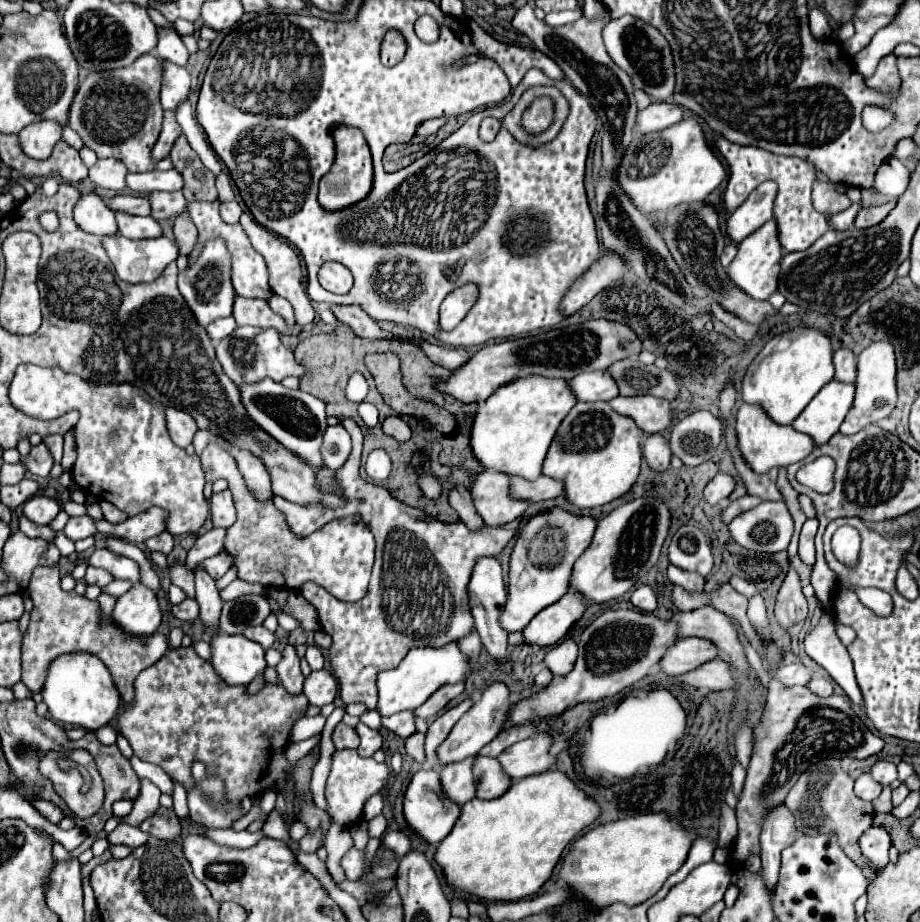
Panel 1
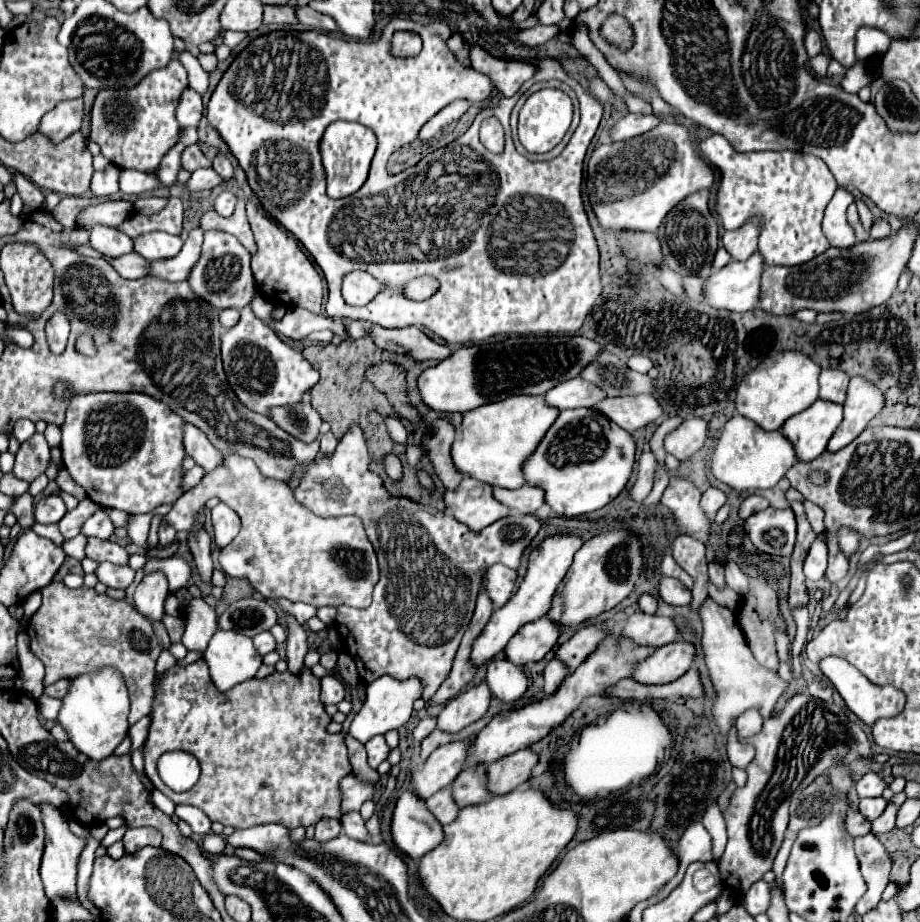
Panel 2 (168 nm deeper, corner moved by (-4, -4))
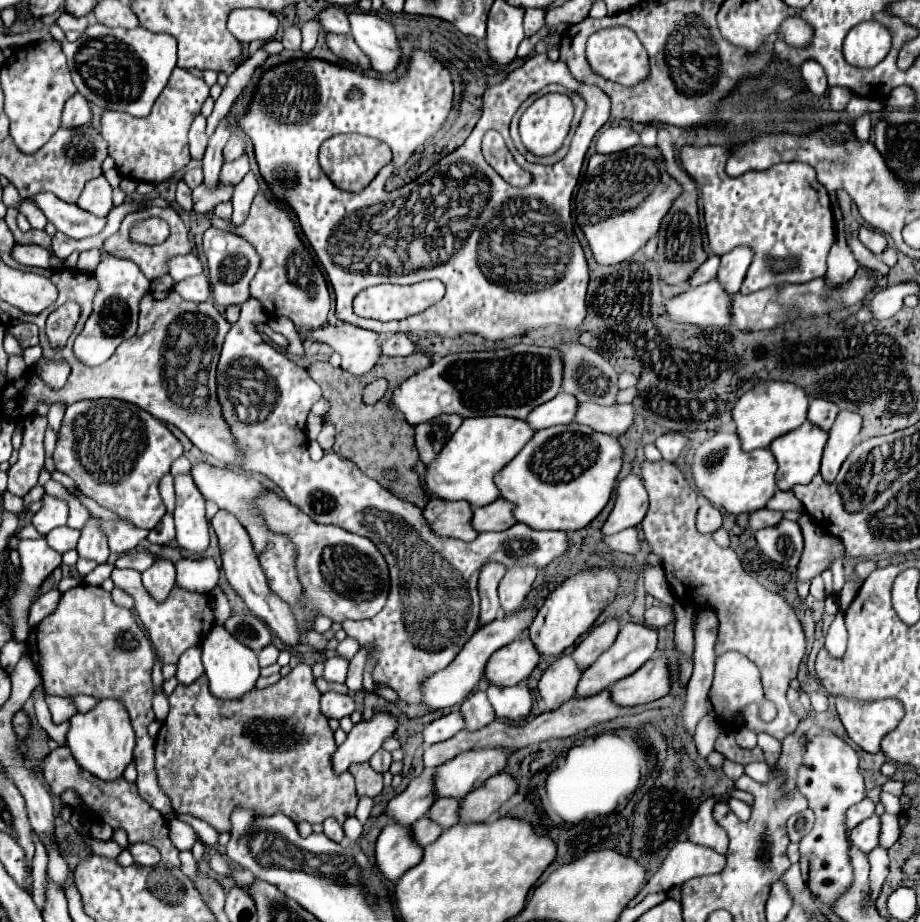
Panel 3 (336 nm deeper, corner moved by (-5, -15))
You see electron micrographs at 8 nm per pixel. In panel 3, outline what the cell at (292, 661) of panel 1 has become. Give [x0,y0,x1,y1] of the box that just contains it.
[210,512,300,644]

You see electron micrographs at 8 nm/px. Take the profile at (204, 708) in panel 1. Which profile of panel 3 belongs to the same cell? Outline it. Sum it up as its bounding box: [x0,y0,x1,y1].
[156,662,358,832]

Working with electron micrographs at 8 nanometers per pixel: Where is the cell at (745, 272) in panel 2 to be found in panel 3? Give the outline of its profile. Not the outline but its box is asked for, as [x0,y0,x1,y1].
[664,280,730,328]

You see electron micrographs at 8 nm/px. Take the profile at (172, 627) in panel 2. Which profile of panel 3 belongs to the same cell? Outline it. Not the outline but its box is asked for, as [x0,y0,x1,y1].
[112,568,214,664]

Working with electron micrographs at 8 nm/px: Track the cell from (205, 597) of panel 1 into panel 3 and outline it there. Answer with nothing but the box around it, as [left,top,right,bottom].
[174,472,210,554]

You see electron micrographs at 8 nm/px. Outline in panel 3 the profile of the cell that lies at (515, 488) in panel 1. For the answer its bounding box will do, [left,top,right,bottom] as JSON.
[472,498,516,532]

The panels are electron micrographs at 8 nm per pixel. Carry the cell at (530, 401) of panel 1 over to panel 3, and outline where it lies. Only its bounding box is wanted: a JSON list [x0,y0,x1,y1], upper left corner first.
[424,416,534,508]

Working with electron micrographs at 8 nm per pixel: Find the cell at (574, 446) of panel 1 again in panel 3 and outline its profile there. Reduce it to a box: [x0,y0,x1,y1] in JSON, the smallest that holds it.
[494,424,622,530]

